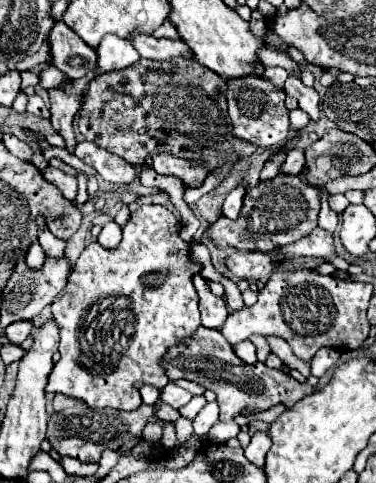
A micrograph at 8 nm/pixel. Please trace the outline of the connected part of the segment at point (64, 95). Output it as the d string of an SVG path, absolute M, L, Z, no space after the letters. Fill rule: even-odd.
M97 70L89 71L84 77L75 79L72 84L64 84L64 88L58 90L50 90L50 122L54 126L54 130L66 140L66 150L72 154L76 148L76 136L72 130L72 120L74 114L80 110L80 100L82 100L82 92L87 88L88 83L94 79L100 72ZM90 76L90 80L88 80Z

